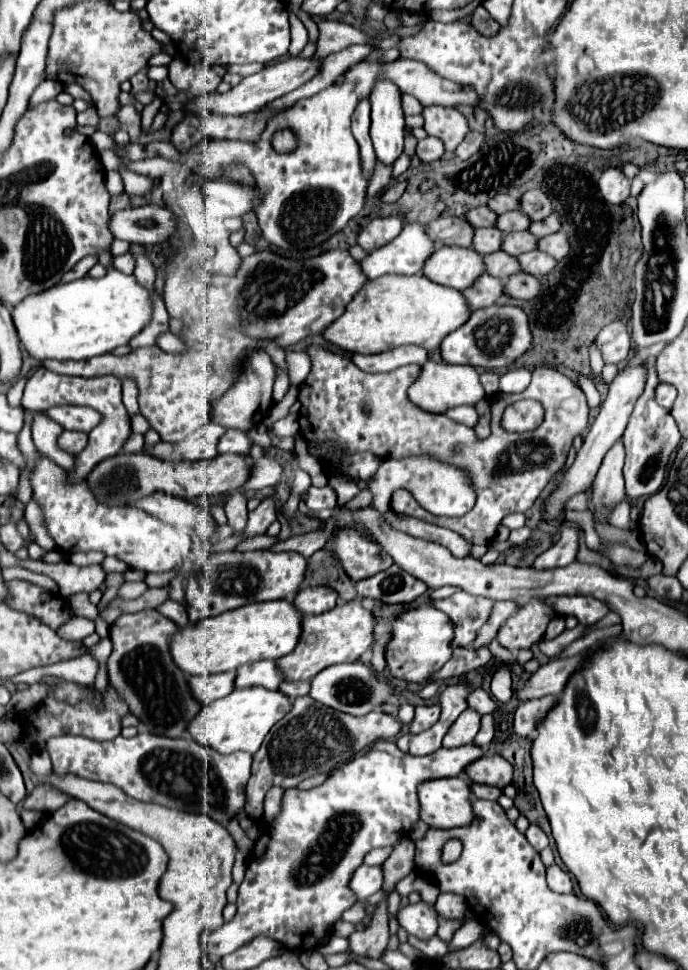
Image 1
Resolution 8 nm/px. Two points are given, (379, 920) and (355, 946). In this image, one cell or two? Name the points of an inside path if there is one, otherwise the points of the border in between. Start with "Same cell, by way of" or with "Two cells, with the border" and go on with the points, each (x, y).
Same cell, by way of (362, 936)

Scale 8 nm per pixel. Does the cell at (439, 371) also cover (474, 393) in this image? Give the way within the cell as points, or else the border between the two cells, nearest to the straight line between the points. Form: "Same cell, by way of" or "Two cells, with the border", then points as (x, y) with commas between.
Same cell, by way of (469, 386)

